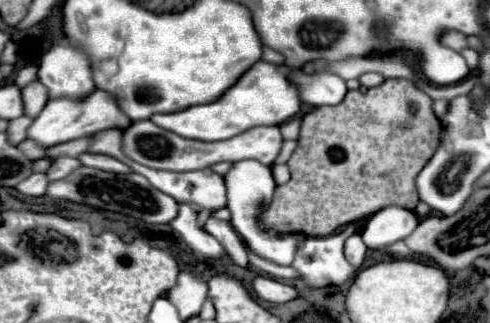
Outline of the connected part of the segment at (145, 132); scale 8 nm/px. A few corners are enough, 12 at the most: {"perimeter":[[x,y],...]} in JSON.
{"perimeter":[[150,120],[124,130],[124,154],[156,170],[218,162],[272,166],[278,126],[222,142],[186,140]]}

